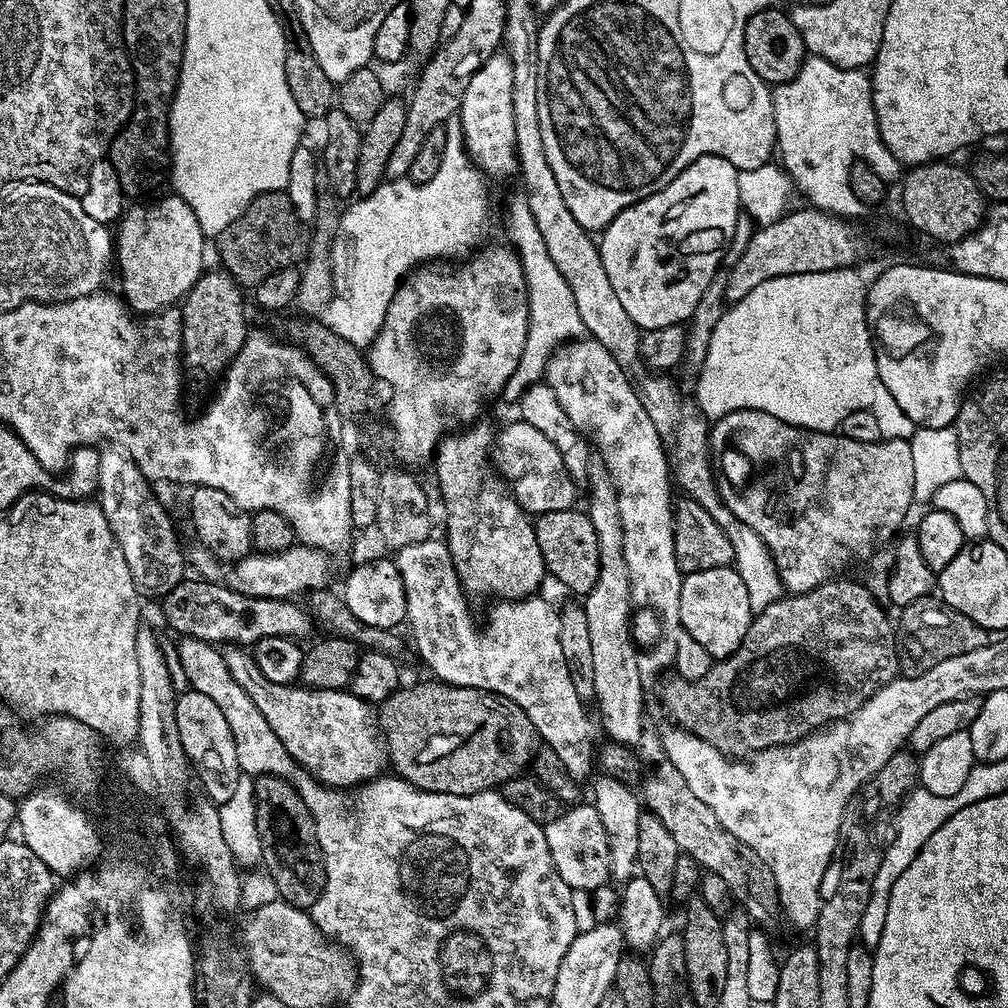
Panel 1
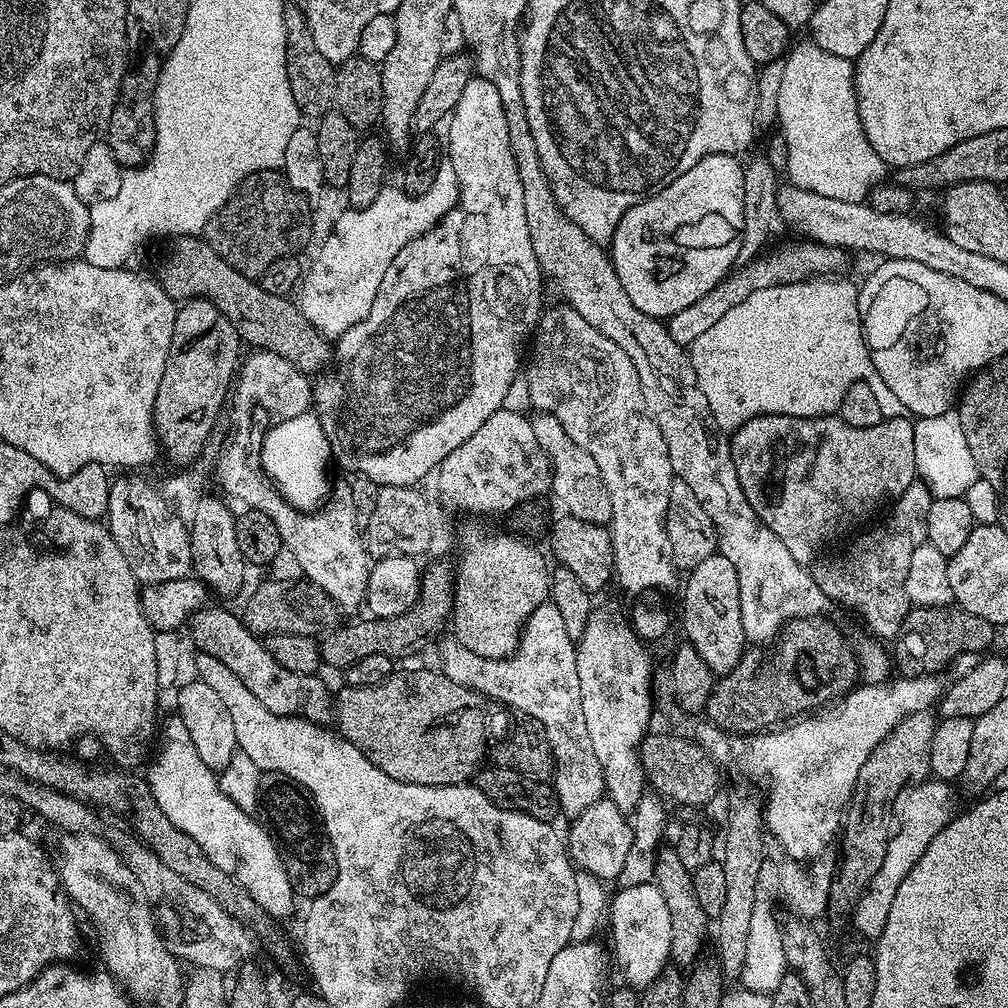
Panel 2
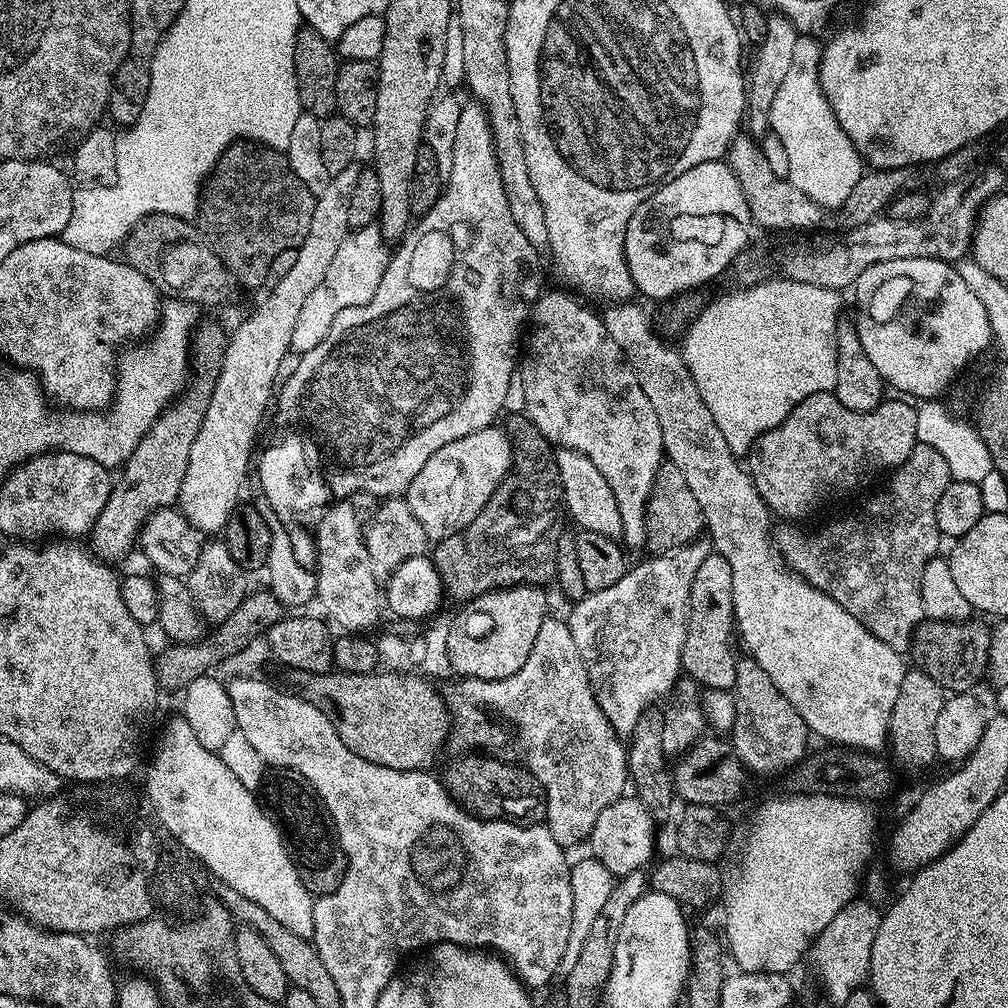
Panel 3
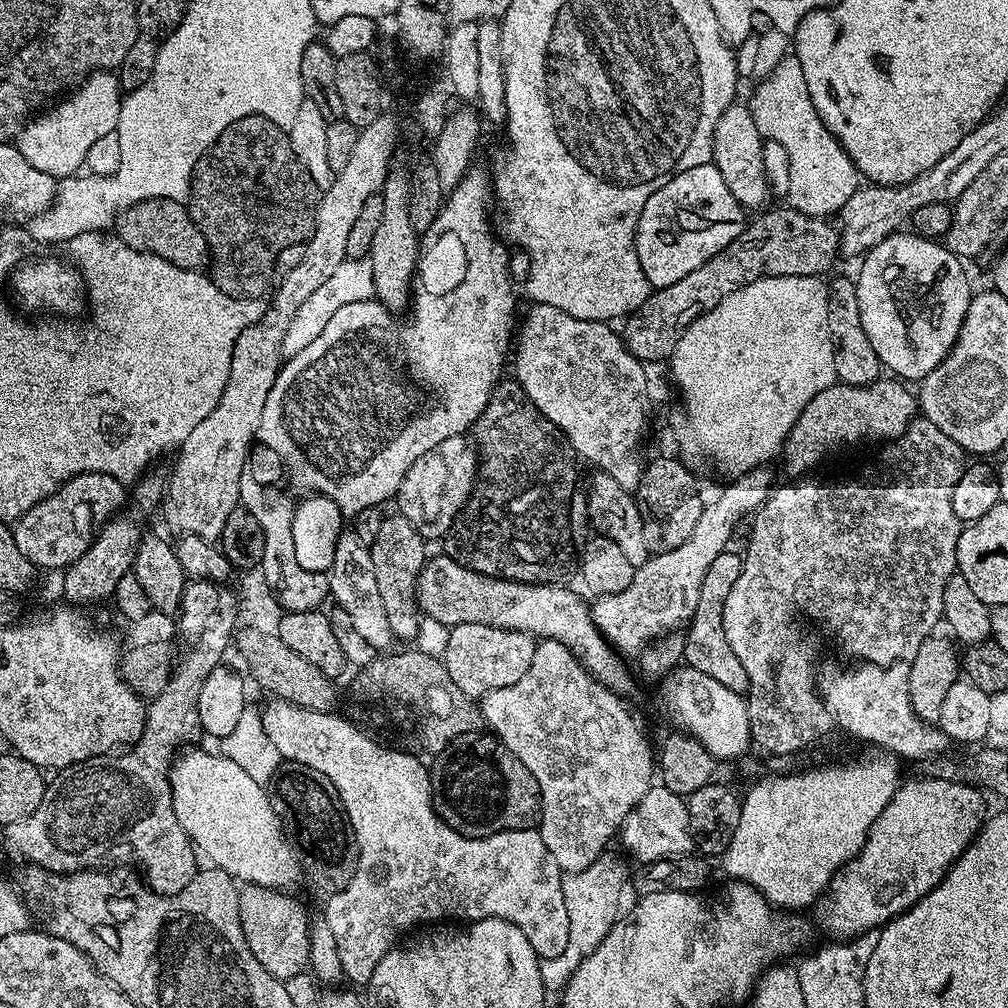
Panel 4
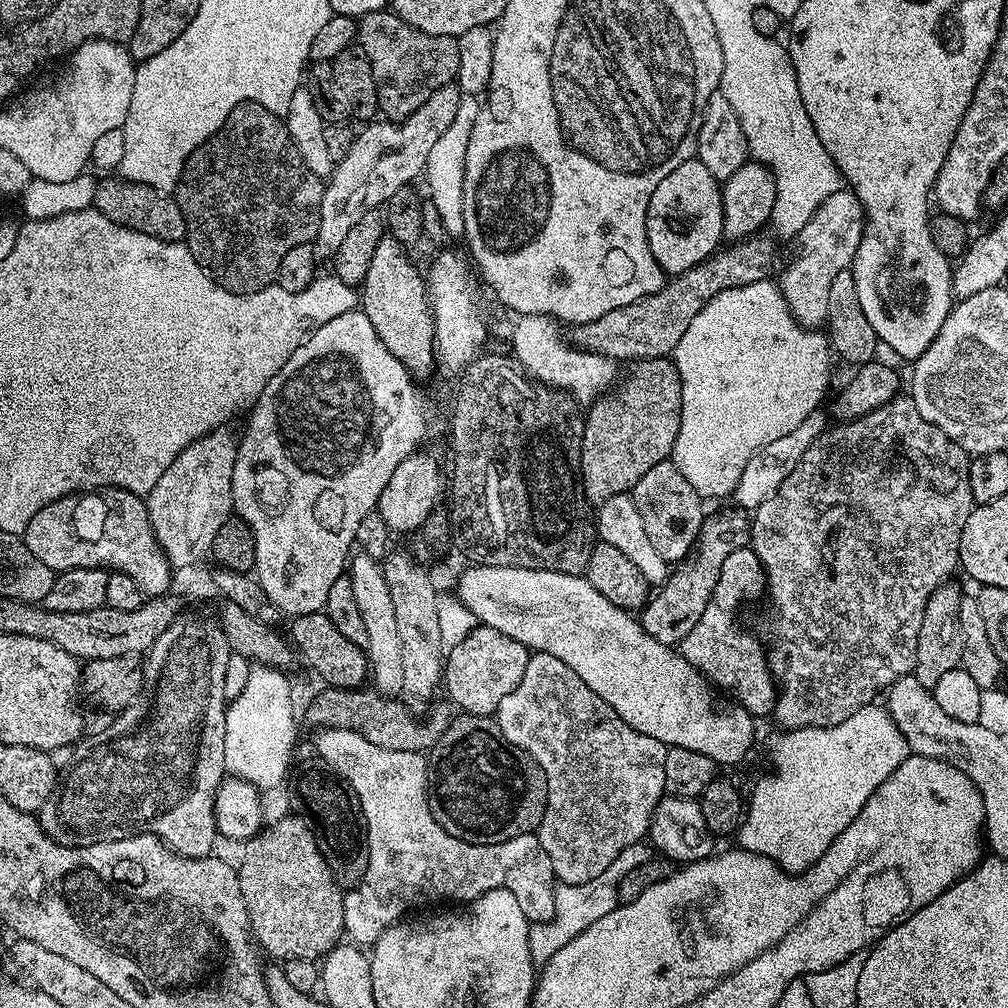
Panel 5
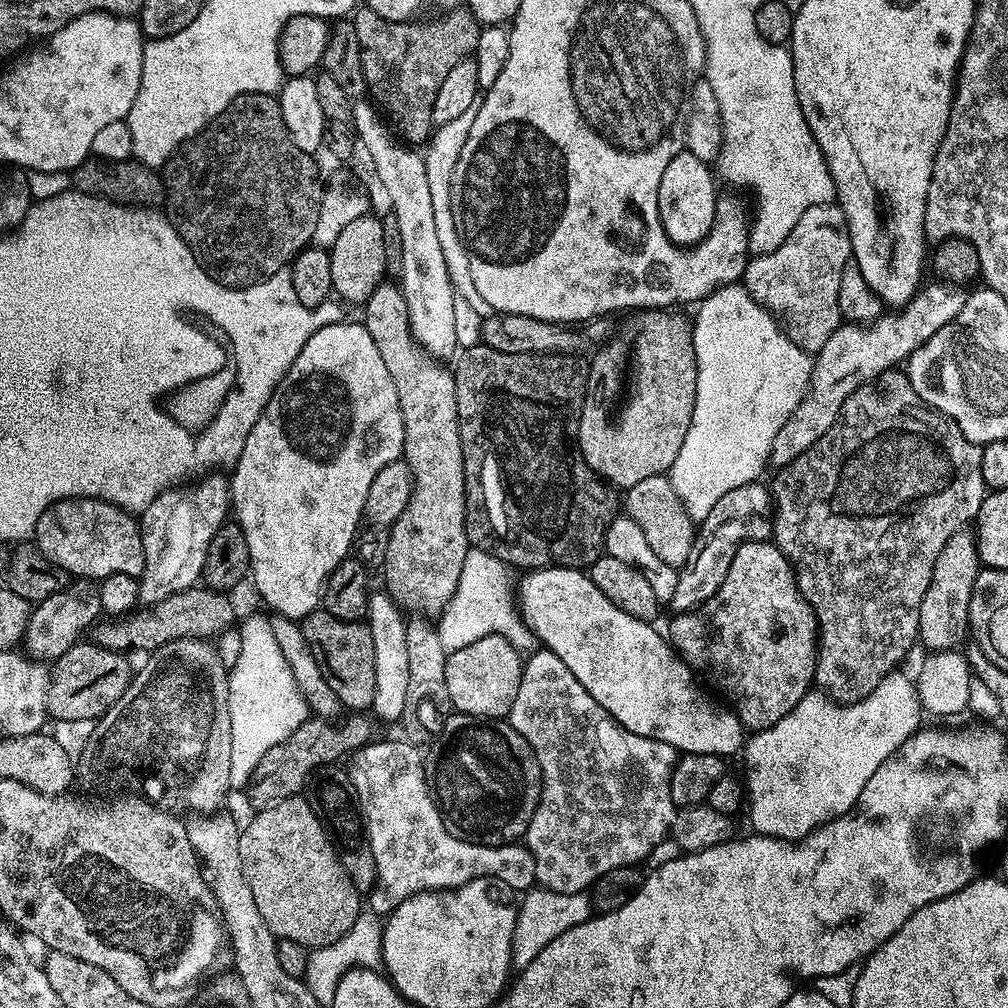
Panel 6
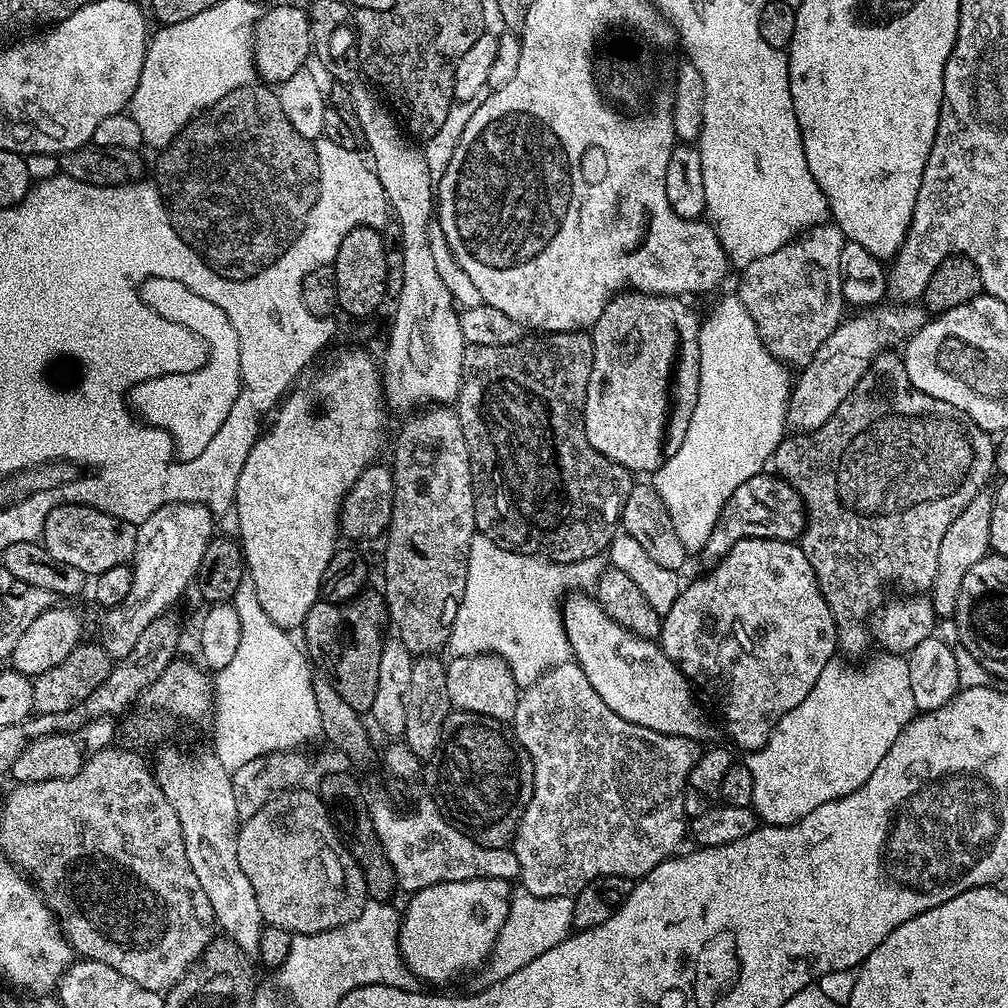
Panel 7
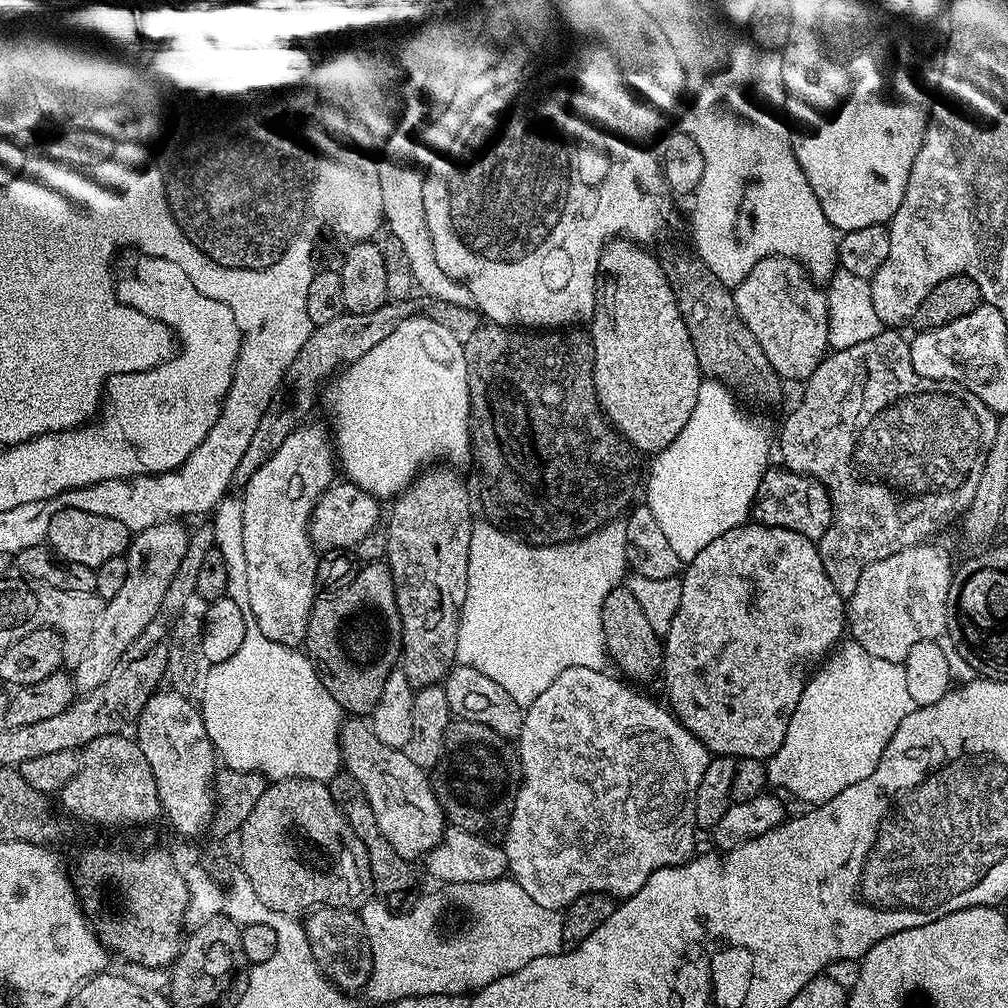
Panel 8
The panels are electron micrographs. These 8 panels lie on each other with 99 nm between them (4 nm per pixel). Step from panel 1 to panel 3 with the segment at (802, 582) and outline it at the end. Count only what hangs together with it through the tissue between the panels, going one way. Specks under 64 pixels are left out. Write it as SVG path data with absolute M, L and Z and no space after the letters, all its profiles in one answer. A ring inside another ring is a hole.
M833 391L819 392L818 394L810 394L810 398L806 398L802 402L798 402L798 406L794 406L794 410L790 410L790 414L778 426L774 426L774 430L766 430L766 434L762 434L752 444L746 453L746 467L749 476L751 476L754 486L758 490L758 494L764 500L764 505L773 517L784 516L785 521L800 522L803 516L808 516L831 492L840 492L843 488L852 488L859 482L863 476L868 476L871 472L884 472L895 470L902 466L902 462L906 462L906 458L910 458L910 454L917 446L917 405L909 402L904 398L896 398L900 400L885 399L876 409L869 412L859 412L858 410L847 409L836 397Z

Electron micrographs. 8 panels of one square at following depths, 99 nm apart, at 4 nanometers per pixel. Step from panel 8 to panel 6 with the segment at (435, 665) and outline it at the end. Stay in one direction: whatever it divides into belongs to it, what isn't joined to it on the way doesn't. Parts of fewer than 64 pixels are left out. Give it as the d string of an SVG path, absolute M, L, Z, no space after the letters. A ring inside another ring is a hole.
M381 282L362 305L362 323L370 330L390 378L394 378L394 390L398 390L398 406L402 406L404 422L403 459L412 471L412 493L406 510L390 525L389 536L384 545L384 584L389 596L408 614L419 614L424 618L436 618L443 612L448 599L458 586L462 574L462 562L470 547L466 534L466 494L464 493L464 459L462 438L458 430L458 402L456 401L456 378L451 367L437 357L425 352L410 330L410 318L406 310L406 298L399 283Z

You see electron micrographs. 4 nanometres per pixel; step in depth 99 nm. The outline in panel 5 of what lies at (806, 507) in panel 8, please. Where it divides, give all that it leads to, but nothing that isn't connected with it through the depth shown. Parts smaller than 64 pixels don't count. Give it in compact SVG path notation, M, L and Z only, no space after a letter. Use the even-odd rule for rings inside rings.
M743 511L716 512L705 519L700 528L700 536L696 539L694 555L680 568L671 573L664 581L660 592L651 597L639 613L640 625L654 638L654 642L662 642L669 646L678 646L694 630L702 610L706 610L706 602L710 602L710 594L714 594L714 586L718 586L718 574L722 570L722 562L734 554L734 550L745 547L750 540L750 520Z

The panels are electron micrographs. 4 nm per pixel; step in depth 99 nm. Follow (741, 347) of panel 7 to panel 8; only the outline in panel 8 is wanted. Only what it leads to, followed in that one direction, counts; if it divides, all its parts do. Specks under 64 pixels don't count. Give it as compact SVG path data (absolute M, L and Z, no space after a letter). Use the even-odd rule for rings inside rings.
M701 379L690 422L670 446L651 457L652 465L646 468L646 506L682 562L693 560L714 538L749 519L758 486L770 467L767 430L744 416L732 398L733 390L719 379Z

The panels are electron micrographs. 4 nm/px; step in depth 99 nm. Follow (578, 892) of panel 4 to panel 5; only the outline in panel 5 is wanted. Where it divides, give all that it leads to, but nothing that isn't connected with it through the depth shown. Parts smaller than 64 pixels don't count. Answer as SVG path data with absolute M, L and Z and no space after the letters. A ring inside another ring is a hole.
M641 842L622 850L622 854L618 854L618 858L614 858L614 862L610 862L610 866L606 866L606 870L602 870L602 874L598 874L598 878L590 878L590 882L557 883L555 916L547 922L533 923L528 930L533 964L537 966L547 964L550 958L554 958L554 954L558 954L558 950L562 950L562 946L566 946L566 942L578 938L578 934L582 934L582 930L586 930L588 926L594 926L594 922L598 922L598 918L606 918L606 914L610 914L610 910L618 907L620 899L618 886L622 882L622 878L626 878L626 874L630 874L630 870L635 870L637 866L642 866L653 858L654 849L651 843Z

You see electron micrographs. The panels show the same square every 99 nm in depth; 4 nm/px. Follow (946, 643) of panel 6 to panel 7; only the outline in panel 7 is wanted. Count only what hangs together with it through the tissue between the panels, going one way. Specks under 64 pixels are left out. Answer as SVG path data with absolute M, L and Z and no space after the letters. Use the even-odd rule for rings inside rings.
M985 490L974 494L974 498L970 498L970 502L966 502L962 514L958 514L958 518L954 518L954 522L950 522L946 534L942 534L942 546L938 546L936 577L930 589L932 609L936 611L937 617L955 617L958 594L962 590L962 578L966 578L970 566L975 566L982 557L989 555L991 513L992 492Z

